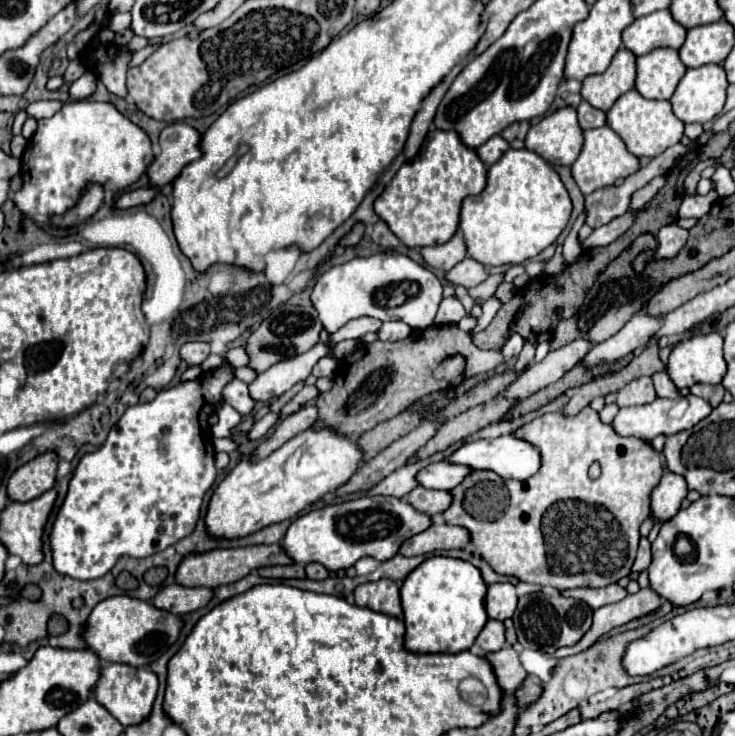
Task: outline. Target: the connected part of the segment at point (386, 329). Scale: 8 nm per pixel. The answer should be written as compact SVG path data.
M392 320L392 322L384 322L378 336L382 340L390 340L390 342L396 342L396 340L404 340L408 338L412 332L412 328L400 320Z

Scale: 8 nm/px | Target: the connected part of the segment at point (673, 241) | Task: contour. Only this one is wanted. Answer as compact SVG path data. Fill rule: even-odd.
M674 222L674 224L668 224L668 226L660 228L656 240L658 240L656 252L654 252L654 256L648 262L674 258L684 248L684 244L688 240L688 230L682 228L678 222Z

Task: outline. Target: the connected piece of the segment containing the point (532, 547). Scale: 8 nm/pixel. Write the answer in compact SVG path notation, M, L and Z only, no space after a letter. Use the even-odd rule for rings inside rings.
M590 406L570 418L558 412L544 414L518 430L516 436L534 442L542 452L540 470L524 482L502 478L488 470L472 472L460 486L456 486L456 490L452 490L452 506L444 512L446 522L470 530L476 554L498 574L516 576L528 584L554 586L558 590L578 586L600 588L628 576L638 550L638 528L650 516L650 492L664 474L662 456L650 442L618 436L610 424L600 422L598 412ZM592 462L600 462L602 466L598 480L588 476Z

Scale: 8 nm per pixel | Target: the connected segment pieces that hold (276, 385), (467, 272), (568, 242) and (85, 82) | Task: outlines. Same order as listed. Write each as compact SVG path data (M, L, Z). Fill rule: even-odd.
M318 342L308 352L278 362L276 366L258 374L258 378L248 386L252 398L258 400L258 402L268 402L268 400L274 400L274 398L282 396L294 384L306 380L310 376L312 368L316 366L316 362L329 352L333 352L336 358L336 345L327 348L322 342Z
M466 256L460 264L456 264L446 278L456 284L456 286L464 286L464 288L472 288L478 286L480 282L484 282L488 278L488 270L484 264L480 264L478 260L474 260L472 256Z
M583 210L577 220L574 222L569 235L563 242L562 254L568 264L579 262L582 255L582 249L578 244L578 233L585 223L585 218L586 211Z
M85 72L78 80L72 83L69 96L72 101L79 101L91 96L96 90L97 77L92 72Z

